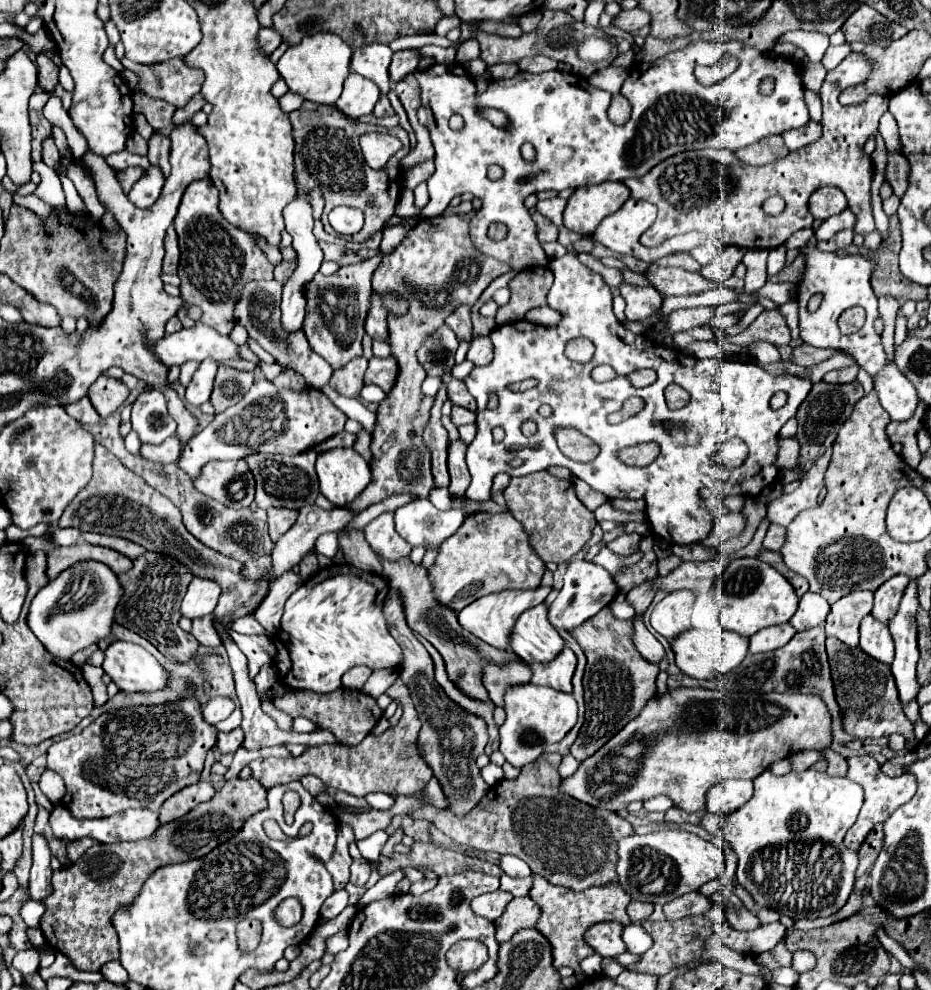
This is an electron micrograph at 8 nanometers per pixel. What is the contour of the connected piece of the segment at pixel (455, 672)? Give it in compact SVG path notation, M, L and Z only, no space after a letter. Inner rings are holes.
M403 557L399 563L383 563L385 567L385 579L389 581L389 587L393 591L399 591L401 603L403 603L403 613L407 617L409 627L423 635L445 659L447 665L447 675L449 679L467 695L475 699L487 699L487 691L481 683L481 667L491 661L491 663L505 663L515 659L517 655L513 651L501 651L485 641L479 641L475 635L467 633L459 623L457 623L457 613L451 609L445 609L443 605L437 603L437 599L431 593L431 583L427 581L427 569L421 565L413 565L409 557Z

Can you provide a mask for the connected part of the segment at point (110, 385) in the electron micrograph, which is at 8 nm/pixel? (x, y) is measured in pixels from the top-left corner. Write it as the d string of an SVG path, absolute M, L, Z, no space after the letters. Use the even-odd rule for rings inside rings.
M99 377L87 393L91 405L101 417L109 417L115 409L119 409L127 397L129 389L119 381L119 379L109 379L109 377Z

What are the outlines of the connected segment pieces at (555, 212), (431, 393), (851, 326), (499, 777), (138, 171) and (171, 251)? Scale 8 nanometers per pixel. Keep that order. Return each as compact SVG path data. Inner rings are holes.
M561 197L545 199L545 201L539 201L539 203L537 203L537 211L539 211L541 215L545 215L553 225L561 227L561 225L563 225L563 223L561 223L561 215L563 215L565 203L567 203L567 201L561 199Z
M427 377L425 383L422 384L422 392L427 395L427 397L435 397L437 391L441 387L441 377Z
M851 307L851 309L845 309L841 313L841 317L839 317L839 329L841 329L841 333L851 335L851 333L855 333L855 331L859 331L863 327L863 321L865 321L863 309Z
M489 763L487 767L483 767L483 769L481 769L481 775L483 775L485 783L487 783L487 785L491 785L491 787L505 779L505 777L503 777L503 769L501 769L501 767L497 767L497 765L493 765L493 763Z
M129 167L129 169L121 171L121 173L117 173L117 179L119 179L119 185L121 185L125 191L129 191L129 189L133 187L133 183L135 183L141 175L143 175L143 169L141 169L141 167Z
M173 227L167 229L165 235L165 259L163 259L163 273L177 273L179 267L179 247L177 247L177 233Z

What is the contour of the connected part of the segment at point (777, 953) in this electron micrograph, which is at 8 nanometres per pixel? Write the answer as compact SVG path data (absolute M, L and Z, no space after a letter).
M784 937L770 953L780 966L788 966L791 964L792 954L784 946Z

